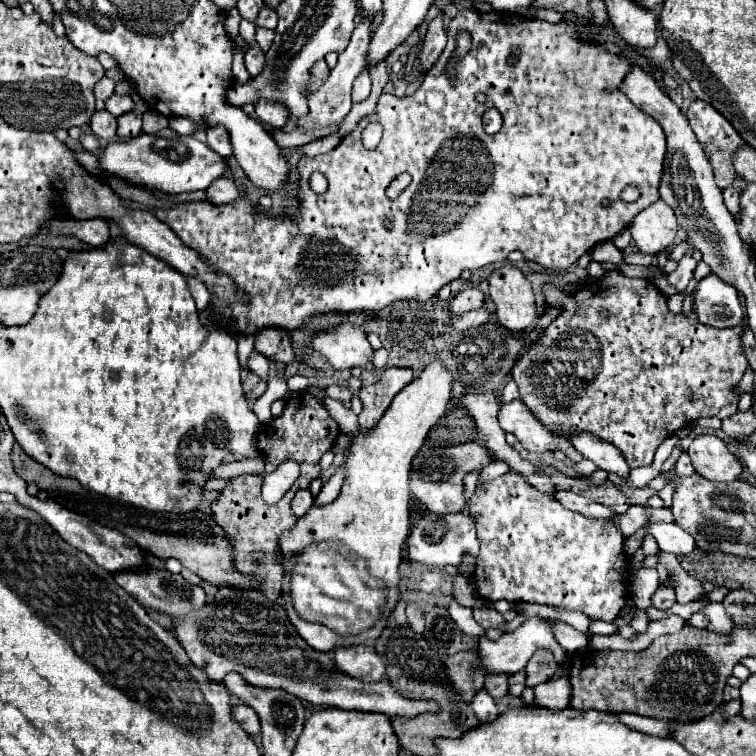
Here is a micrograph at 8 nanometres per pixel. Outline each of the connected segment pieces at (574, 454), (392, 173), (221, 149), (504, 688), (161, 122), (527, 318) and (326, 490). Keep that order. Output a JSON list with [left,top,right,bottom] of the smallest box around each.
[[499,399,583,461],[155,9,665,337],[207,127,231,157],[485,673,509,699],[143,109,169,133],[489,265,535,331],[315,469,345,507]]

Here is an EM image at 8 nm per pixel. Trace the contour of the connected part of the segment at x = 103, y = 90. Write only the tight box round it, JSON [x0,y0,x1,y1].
[95,77,115,99]

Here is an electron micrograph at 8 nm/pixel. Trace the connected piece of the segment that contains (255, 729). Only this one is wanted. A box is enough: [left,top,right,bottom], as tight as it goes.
[231,705,261,735]

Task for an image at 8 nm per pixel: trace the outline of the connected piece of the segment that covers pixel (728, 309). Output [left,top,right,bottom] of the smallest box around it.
[693,275,745,329]

